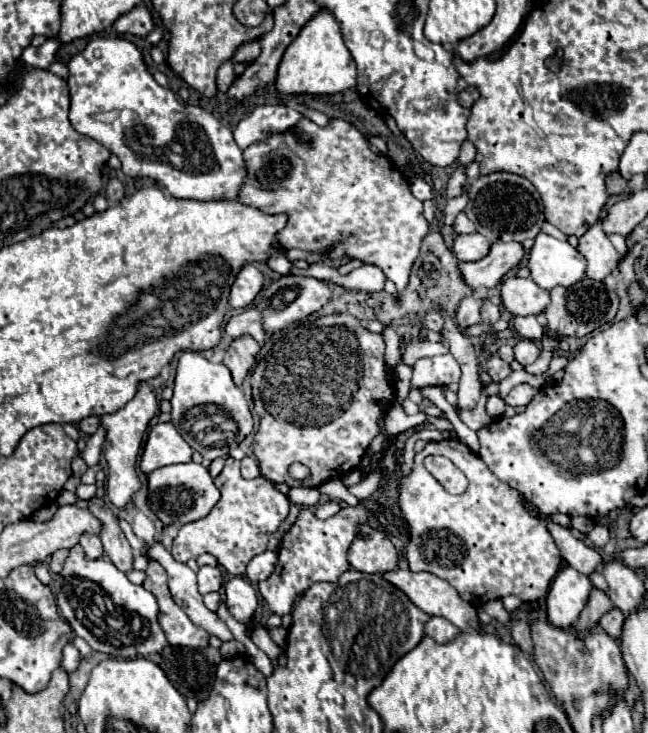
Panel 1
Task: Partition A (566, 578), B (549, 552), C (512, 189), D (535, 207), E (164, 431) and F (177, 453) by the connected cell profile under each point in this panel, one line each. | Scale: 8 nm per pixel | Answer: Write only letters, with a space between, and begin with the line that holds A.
A
B
C D
E F

